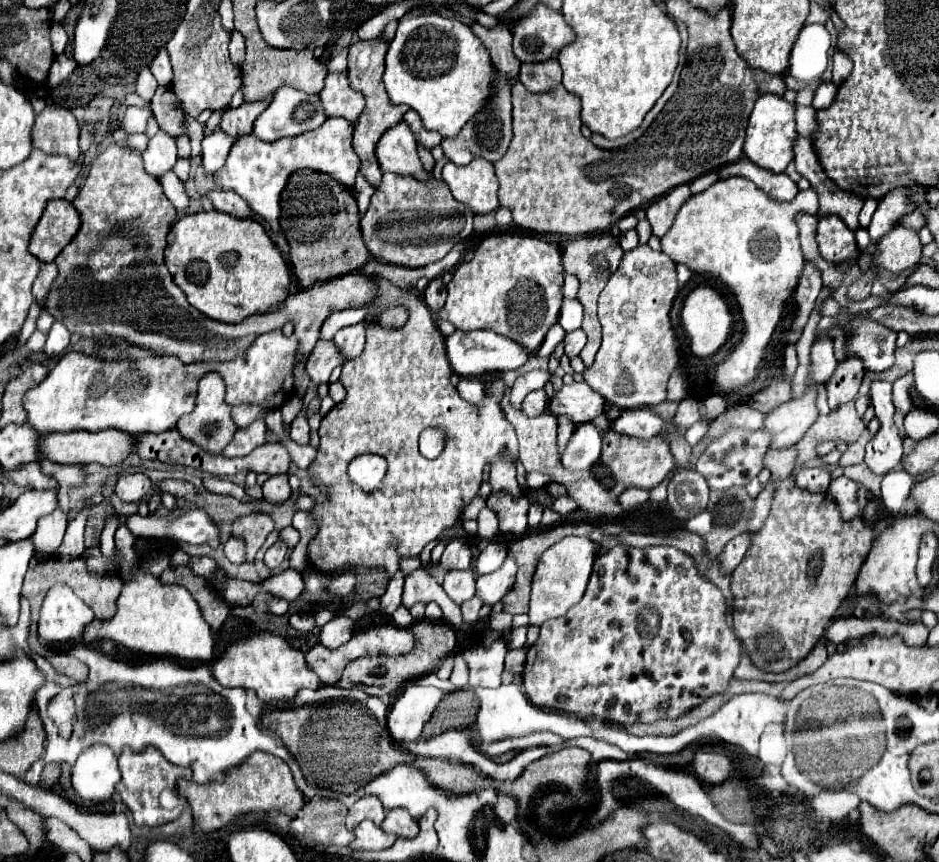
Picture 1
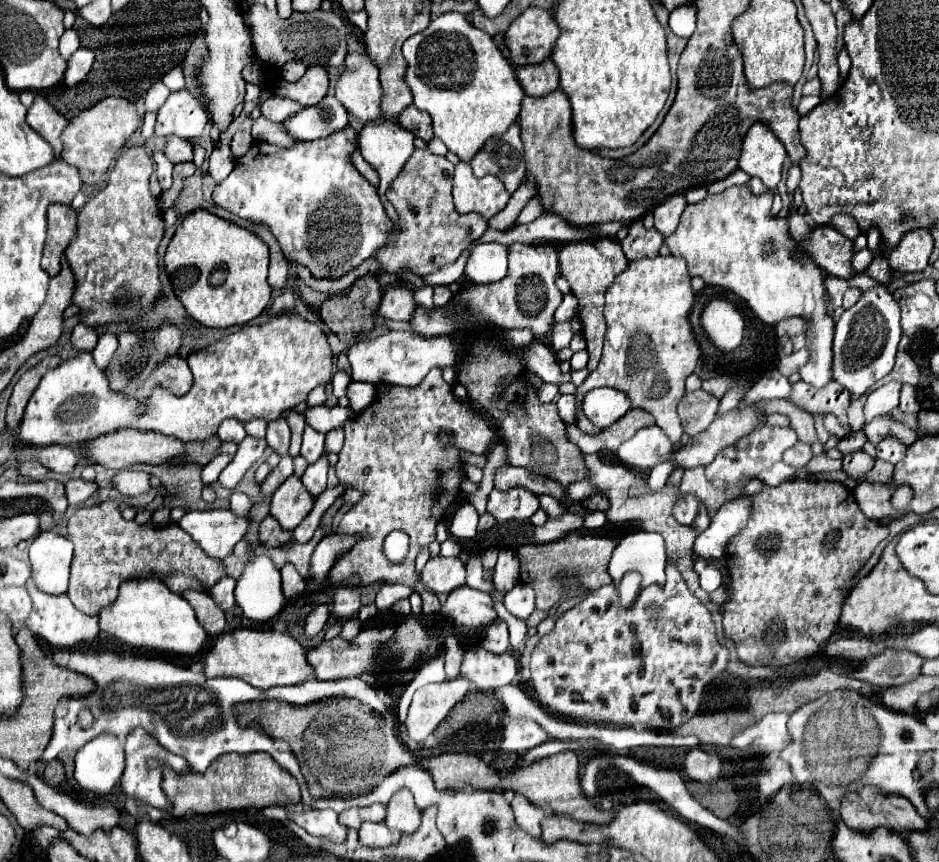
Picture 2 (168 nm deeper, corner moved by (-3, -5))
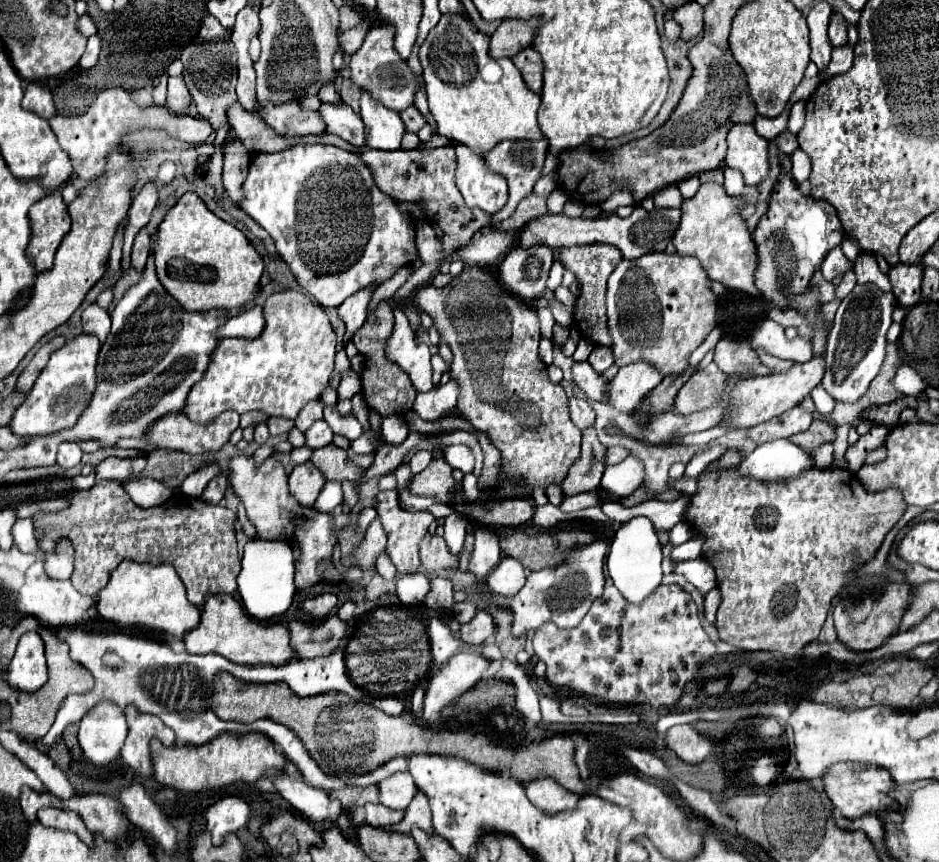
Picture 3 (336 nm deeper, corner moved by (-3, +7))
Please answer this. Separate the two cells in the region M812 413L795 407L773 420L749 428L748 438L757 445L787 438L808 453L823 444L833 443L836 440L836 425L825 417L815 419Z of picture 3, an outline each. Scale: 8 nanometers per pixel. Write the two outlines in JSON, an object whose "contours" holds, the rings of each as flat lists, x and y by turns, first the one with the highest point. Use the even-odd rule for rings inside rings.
{"contours":[[[795,407,773,420,763,422,749,428,748,438,753,439,757,445,773,442,773,440,790,438,799,432,805,432,812,425,813,412,807,412,802,407]],[[828,418,814,419,812,425,805,432,799,432,788,438,792,444,810,453,823,444,833,443,836,440,836,425,828,421]]]}

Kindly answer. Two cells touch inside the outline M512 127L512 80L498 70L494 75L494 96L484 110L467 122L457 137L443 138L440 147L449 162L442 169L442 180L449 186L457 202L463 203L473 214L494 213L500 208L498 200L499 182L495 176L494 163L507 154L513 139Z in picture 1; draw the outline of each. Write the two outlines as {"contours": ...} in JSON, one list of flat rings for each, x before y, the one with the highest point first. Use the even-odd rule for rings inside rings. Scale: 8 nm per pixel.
{"contours":[[[498,70,494,75,494,96,490,99,484,110,475,114,470,122,467,122,457,137,443,138,440,147,449,161,464,166,473,159,483,158,487,162,496,163,507,154,508,147,513,139,512,127,512,80,508,80]],[[476,158,464,166,451,161,444,166,442,180,457,202,479,215,494,213,500,208,494,163]]]}

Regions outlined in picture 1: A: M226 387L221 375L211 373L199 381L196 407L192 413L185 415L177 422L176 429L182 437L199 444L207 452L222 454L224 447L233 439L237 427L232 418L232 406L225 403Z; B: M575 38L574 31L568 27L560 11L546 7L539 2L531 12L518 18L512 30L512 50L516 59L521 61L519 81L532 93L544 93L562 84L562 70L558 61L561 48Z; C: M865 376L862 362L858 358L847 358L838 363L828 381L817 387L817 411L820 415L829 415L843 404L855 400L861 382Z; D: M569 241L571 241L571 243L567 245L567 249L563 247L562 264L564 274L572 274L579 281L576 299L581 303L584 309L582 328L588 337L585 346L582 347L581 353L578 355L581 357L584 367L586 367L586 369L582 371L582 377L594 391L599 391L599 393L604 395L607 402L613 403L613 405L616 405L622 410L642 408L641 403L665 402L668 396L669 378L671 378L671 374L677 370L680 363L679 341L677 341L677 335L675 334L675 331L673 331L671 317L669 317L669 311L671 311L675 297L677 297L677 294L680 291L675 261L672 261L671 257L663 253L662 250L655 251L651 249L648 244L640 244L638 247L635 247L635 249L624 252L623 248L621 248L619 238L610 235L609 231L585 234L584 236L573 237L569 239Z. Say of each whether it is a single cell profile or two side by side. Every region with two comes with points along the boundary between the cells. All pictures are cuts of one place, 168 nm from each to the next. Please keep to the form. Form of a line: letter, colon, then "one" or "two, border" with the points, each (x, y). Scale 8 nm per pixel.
A: one
B: two, border (557, 58), (553, 57), (539, 62), (522, 63)
C: two, border (824, 383), (827, 405), (831, 411)
D: two, border (624, 252), (618, 267), (610, 275), (597, 298), (601, 342), (593, 362), (586, 368)

